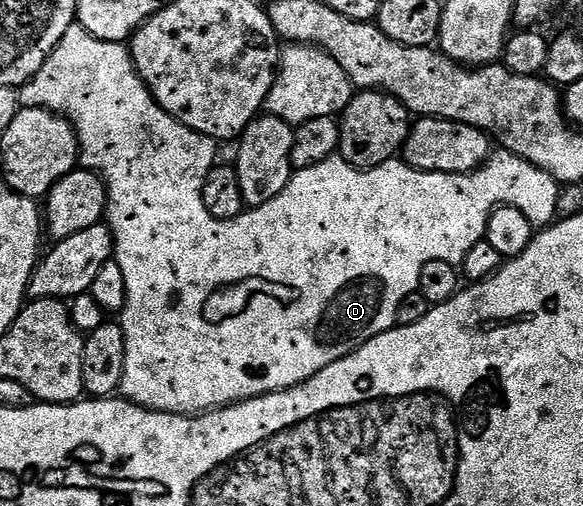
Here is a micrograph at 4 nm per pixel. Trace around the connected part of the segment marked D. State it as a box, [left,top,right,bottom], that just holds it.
[18,25,560,415]

